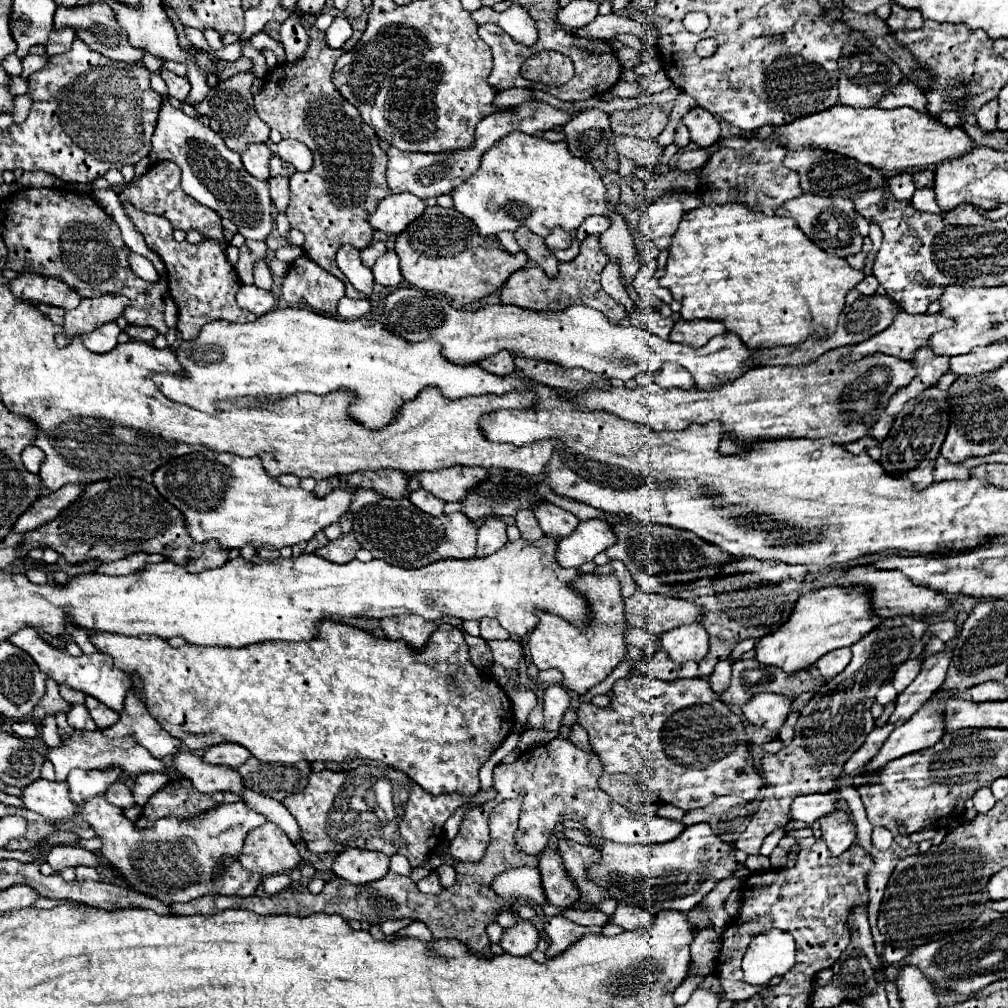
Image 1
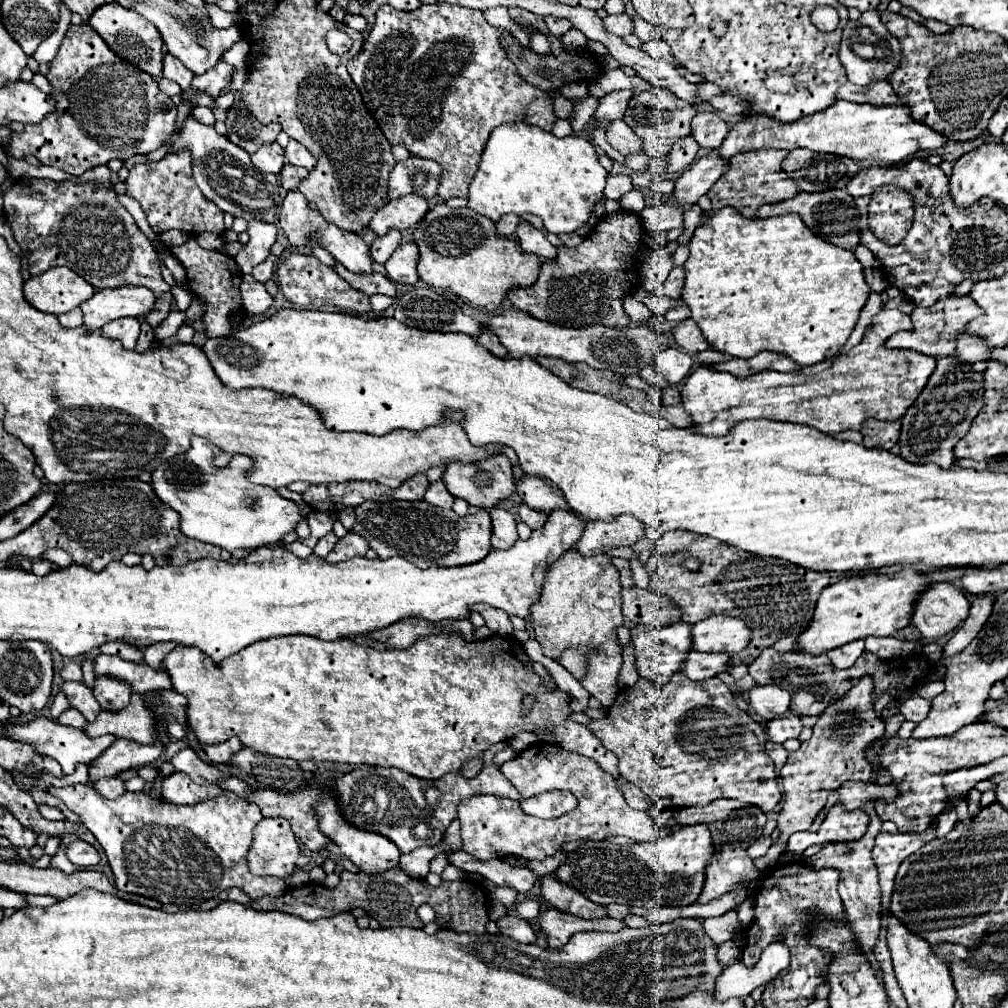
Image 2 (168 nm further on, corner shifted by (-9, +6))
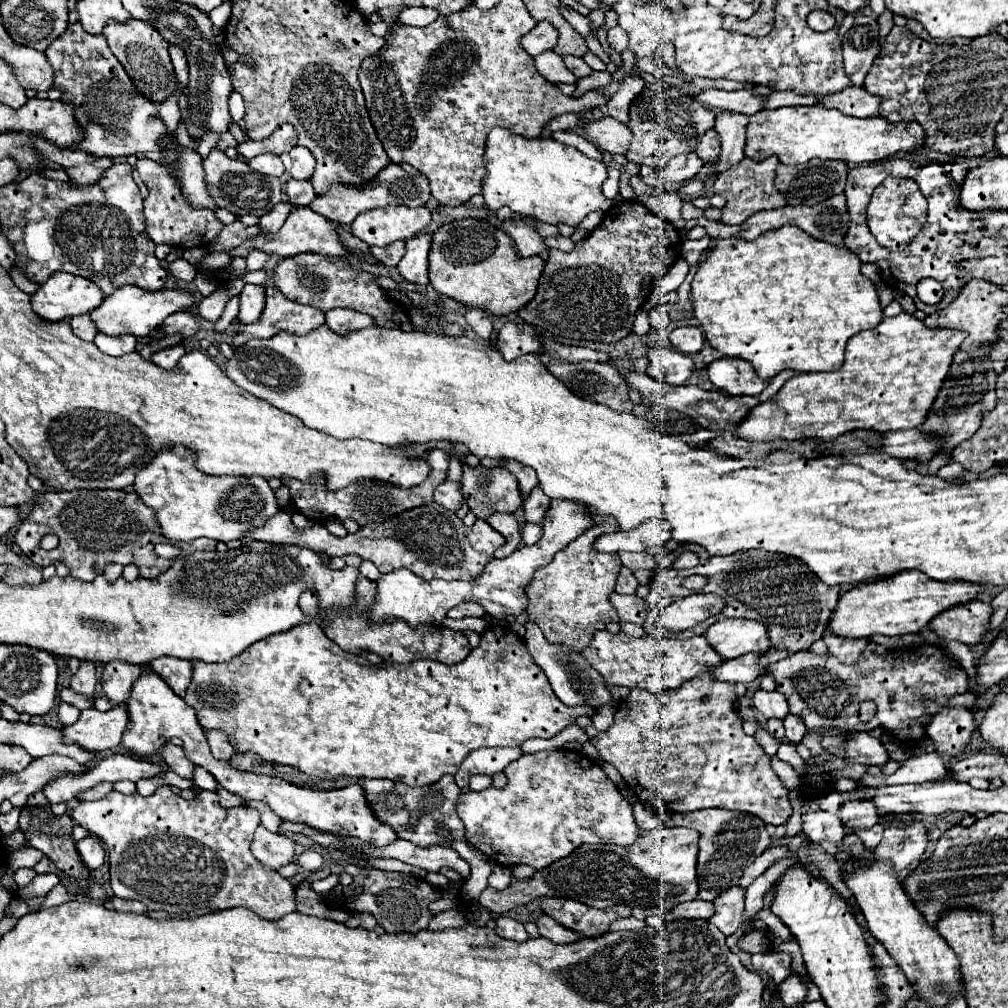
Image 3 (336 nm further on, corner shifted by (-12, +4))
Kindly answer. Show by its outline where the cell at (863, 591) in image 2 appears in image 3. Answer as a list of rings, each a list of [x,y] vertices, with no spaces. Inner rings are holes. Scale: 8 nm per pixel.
[[[906,570],[894,574],[888,580],[868,582],[848,590],[838,600],[838,606],[832,612],[832,620],[828,626],[834,630],[834,634],[844,638],[870,638],[874,634],[884,634],[884,636],[916,634],[940,612],[960,604],[968,604],[976,600],[978,594],[982,592],[984,588],[978,584],[948,584],[948,582],[930,580],[922,572]]]

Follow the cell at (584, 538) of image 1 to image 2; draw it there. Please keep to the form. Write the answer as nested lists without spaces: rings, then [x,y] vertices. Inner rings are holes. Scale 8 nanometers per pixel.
[[[625,514],[617,516],[611,522],[603,520],[587,520],[583,536],[573,546],[581,556],[597,556],[605,554],[619,546],[631,546],[645,534],[643,522]]]

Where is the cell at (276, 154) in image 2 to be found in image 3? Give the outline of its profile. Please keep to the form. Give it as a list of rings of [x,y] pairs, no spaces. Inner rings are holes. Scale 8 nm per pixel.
[[[260,154],[252,160],[248,160],[248,166],[260,174],[270,174],[270,176],[284,174],[284,164],[282,164],[280,156],[276,156],[276,154]]]

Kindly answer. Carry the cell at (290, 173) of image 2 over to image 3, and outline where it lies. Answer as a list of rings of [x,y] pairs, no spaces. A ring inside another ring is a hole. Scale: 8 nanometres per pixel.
[[[288,180],[286,194],[288,194],[288,198],[290,198],[290,202],[294,206],[310,206],[312,200],[316,198],[316,192],[314,192],[314,188],[312,188],[312,184],[308,180],[306,182],[304,180],[302,182]]]

